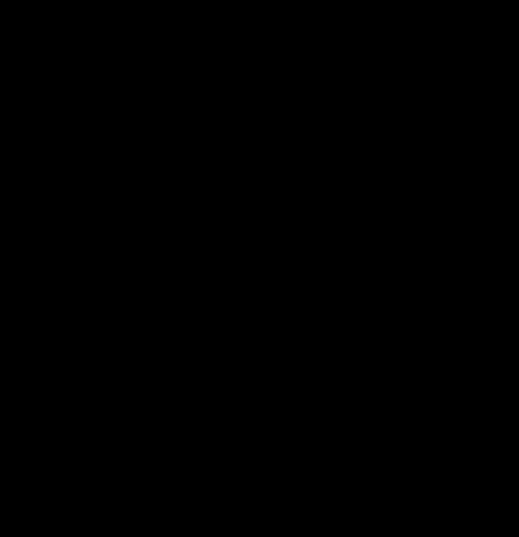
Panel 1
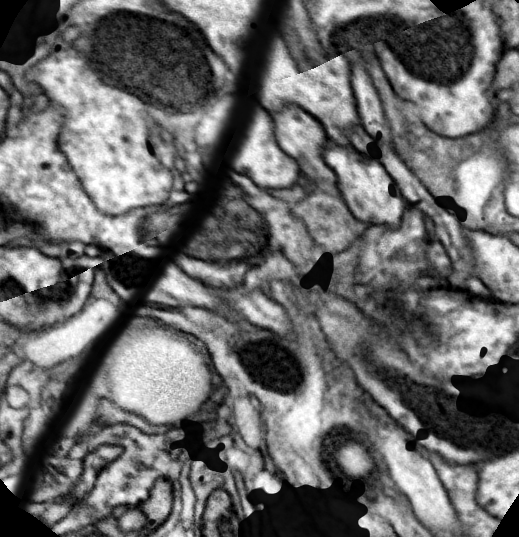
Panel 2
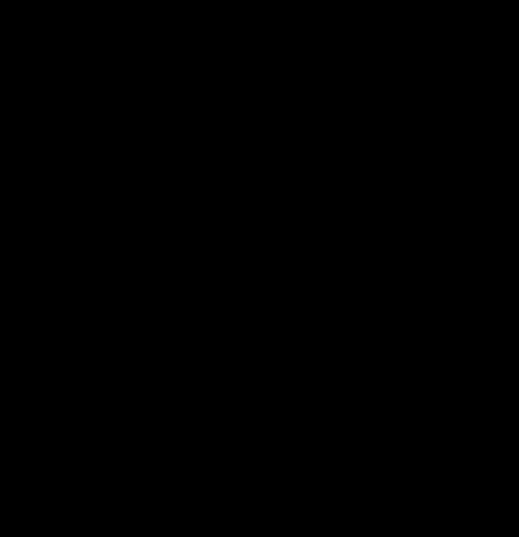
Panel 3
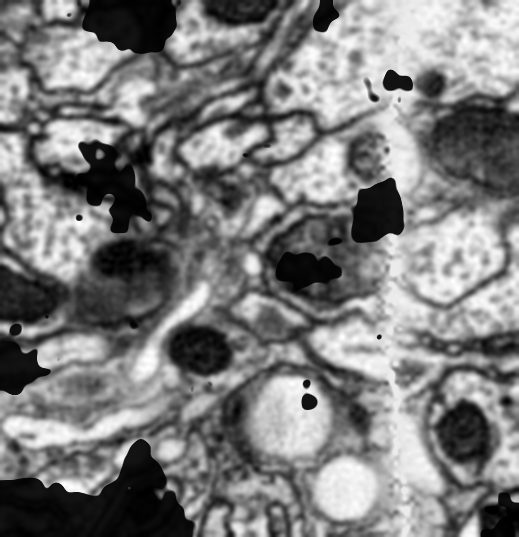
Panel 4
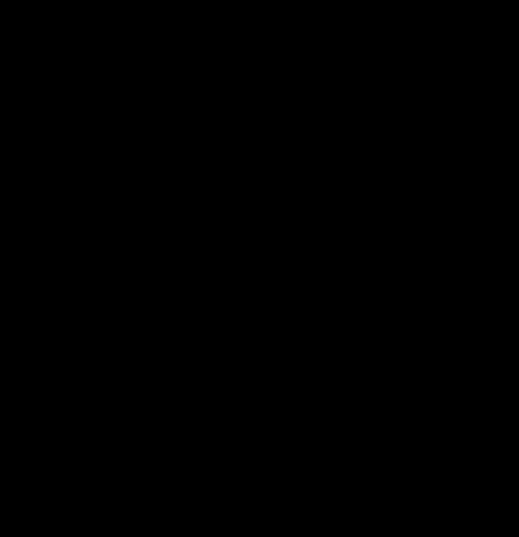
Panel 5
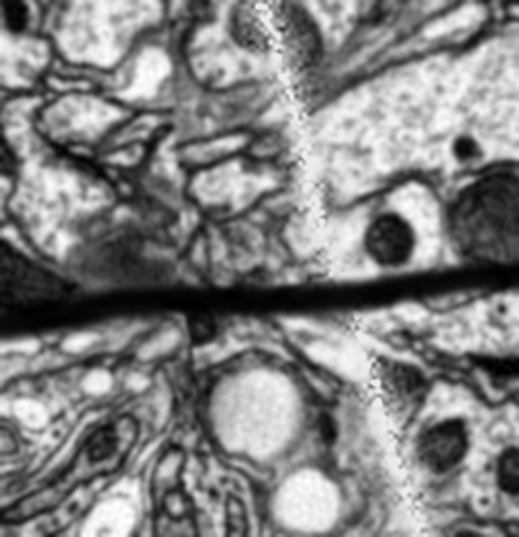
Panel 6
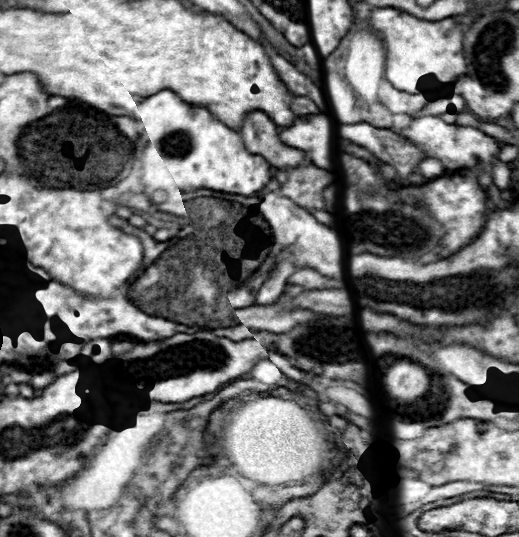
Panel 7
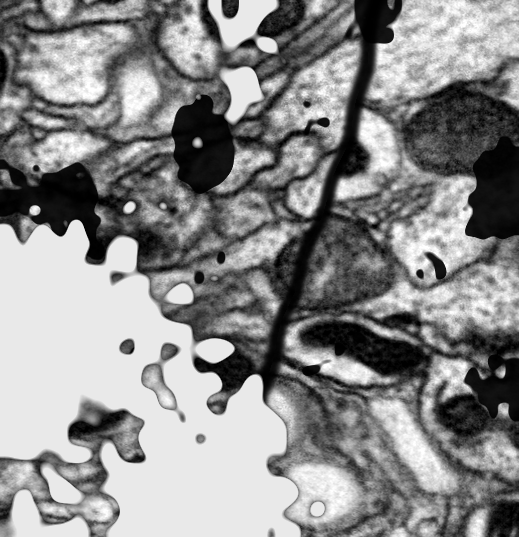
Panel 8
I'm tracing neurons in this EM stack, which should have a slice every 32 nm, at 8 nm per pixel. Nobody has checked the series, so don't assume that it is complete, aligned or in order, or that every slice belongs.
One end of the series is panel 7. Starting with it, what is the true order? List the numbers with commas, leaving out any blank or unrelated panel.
7, 8, 2, 6, 4

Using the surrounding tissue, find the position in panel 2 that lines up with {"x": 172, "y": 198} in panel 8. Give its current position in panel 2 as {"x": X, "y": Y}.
{"x": 399, "y": 248}

